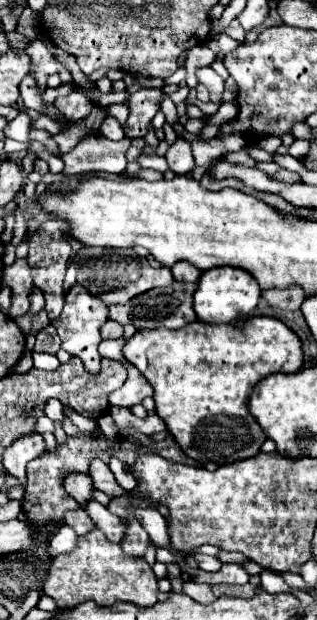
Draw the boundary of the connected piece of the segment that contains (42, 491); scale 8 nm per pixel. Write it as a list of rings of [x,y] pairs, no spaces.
[[[79,431],[75,437],[67,437],[65,445],[59,445],[53,453],[45,453],[45,457],[39,457],[37,461],[31,461],[27,465],[27,483],[25,483],[25,495],[23,495],[23,513],[25,515],[19,515],[19,519],[25,519],[33,527],[45,527],[45,525],[53,525],[53,523],[63,525],[65,511],[73,511],[73,509],[81,507],[77,501],[73,501],[73,497],[69,497],[65,493],[65,489],[61,489],[61,473],[65,473],[65,469],[77,469],[81,473],[87,473],[91,459],[99,457],[103,461],[109,461],[111,455],[117,455],[121,461],[125,461],[125,465],[131,465],[139,453],[147,453],[147,451],[149,449],[145,449],[141,445],[133,445],[127,439],[107,443],[105,437],[97,435],[97,433]]]

